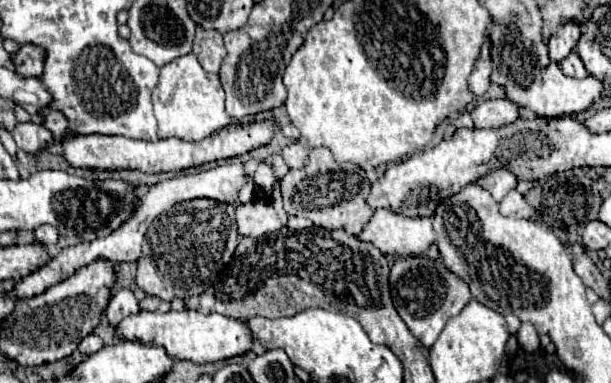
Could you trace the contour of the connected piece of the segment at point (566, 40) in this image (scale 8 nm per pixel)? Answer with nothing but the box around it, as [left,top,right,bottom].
[547,23,581,63]

